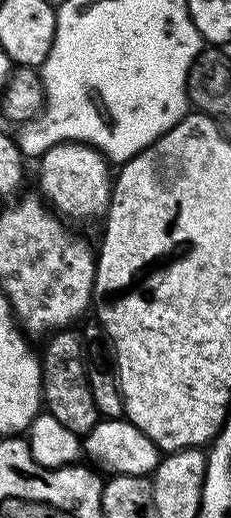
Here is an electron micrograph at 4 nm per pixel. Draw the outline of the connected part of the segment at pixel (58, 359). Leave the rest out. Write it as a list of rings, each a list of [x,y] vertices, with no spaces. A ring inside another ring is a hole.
[[[57,331],[44,342],[45,354],[40,354],[41,363],[41,396],[44,408],[67,431],[78,435],[86,435],[99,422],[99,414],[95,407],[95,399],[91,395],[91,387],[87,376],[87,365],[84,365],[85,353],[81,350],[81,341],[73,331]]]

